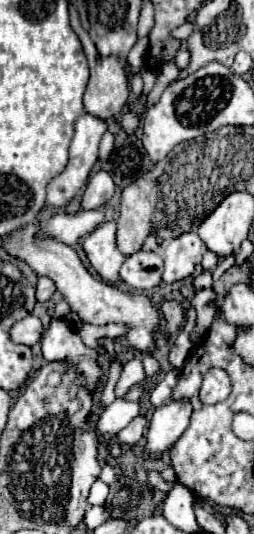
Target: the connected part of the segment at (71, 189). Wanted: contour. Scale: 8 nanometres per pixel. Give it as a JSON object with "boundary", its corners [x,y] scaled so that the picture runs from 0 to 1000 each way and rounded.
{"boundary":[[[350,212],[319,215],[295,230],[295,253],[287,253],[287,264],[280,264],[280,275],[272,275],[272,305],[264,305],[264,316],[240,320],[232,328],[217,328],[193,346],[185,346],[185,376],[177,376],[177,388],[256,388],[303,361],[311,354],[343,343],[350,335],[350,324],[382,301],[382,287],[390,287],[390,264],[398,264],[398,253],[421,245],[421,230],[413,227],[390,227],[382,219],[358,219]]]}

